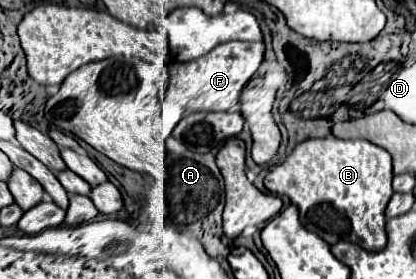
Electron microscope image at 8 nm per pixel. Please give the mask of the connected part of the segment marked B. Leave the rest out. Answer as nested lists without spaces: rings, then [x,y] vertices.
[[[330,135],[299,143],[281,165],[269,171],[265,187],[287,195],[299,207],[305,229],[329,245],[351,241],[367,251],[381,251],[387,243],[385,207],[393,195],[391,179],[391,155],[385,149],[365,139],[343,141]]]

